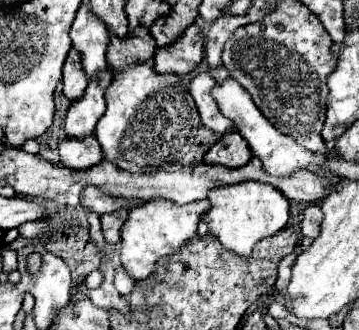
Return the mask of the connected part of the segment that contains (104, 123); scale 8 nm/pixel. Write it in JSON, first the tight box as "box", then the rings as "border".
{"box":[98,63,200,173],"border":[[[138,63],[138,65],[132,65],[128,67],[126,73],[118,73],[112,81],[112,87],[106,89],[106,113],[100,117],[98,121],[98,141],[102,145],[102,151],[104,151],[104,159],[114,163],[116,167],[122,167],[130,173],[154,173],[158,169],[166,169],[170,167],[172,163],[180,163],[180,165],[188,165],[196,153],[196,147],[194,147],[194,141],[196,141],[196,133],[198,133],[198,127],[200,127],[200,115],[198,115],[198,109],[194,105],[194,99],[190,97],[188,93],[188,79],[178,79],[176,75],[154,75],[154,69],[150,63]]]}

